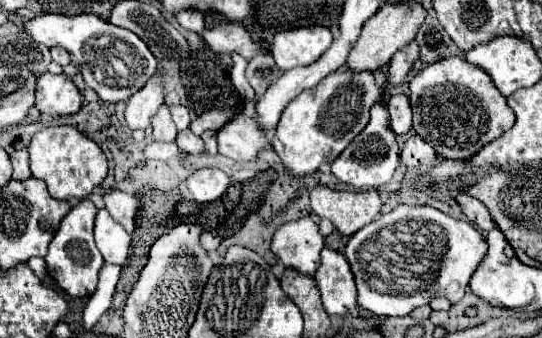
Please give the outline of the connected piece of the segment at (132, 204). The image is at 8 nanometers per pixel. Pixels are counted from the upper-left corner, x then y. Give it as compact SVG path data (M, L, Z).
M108 190L104 194L104 208L128 230L134 230L134 216L138 212L138 200L122 190Z

